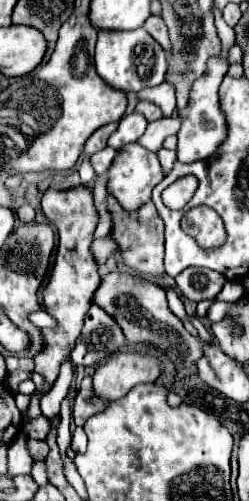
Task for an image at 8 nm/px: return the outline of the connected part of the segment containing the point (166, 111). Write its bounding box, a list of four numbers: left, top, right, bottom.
[136,83,176,117]

